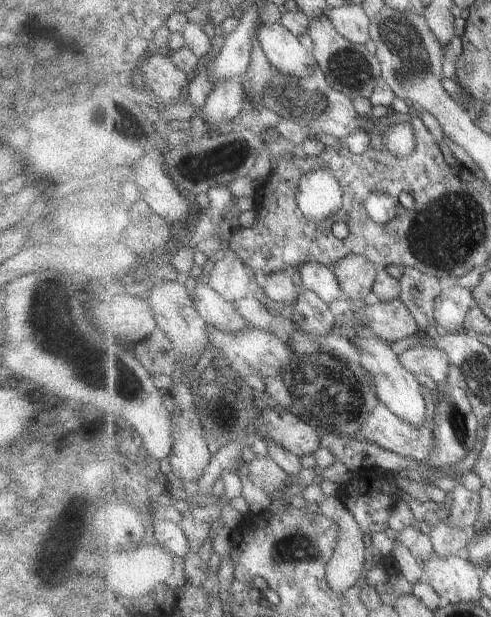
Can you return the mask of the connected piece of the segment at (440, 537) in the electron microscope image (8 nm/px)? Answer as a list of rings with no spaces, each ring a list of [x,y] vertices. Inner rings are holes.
[[[448,519],[427,528],[426,532],[431,538],[435,553],[443,557],[466,556],[473,536],[470,530],[454,528]]]

